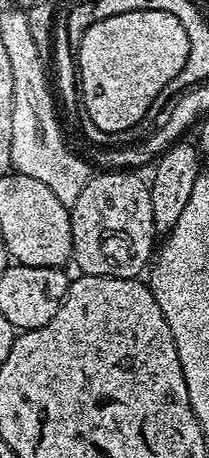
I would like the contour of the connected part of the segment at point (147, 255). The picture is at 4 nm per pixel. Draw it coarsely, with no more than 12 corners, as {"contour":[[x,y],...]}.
{"contour":[[90,175],[69,208],[72,263],[131,280],[158,239],[149,184]]}

